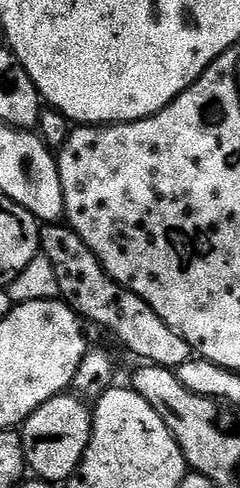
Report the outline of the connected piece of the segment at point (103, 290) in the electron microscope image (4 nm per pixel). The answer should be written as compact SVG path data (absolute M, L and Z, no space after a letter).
M67 226L41 227L40 250L46 258L50 258L51 264L54 266L54 275L58 278L58 290L60 291L59 299L63 300L65 304L69 304L81 321L105 328L114 339L121 340L134 355L141 356L141 361L149 364L157 364L163 368L175 370L182 362L193 359L192 347L181 336L174 334L174 330L170 330L170 326L166 326L166 322L162 322L162 318L158 318L158 314L154 314L151 306L142 298L138 298L138 294L134 294L129 288L122 286L114 278L110 278L110 274L100 265L98 258L90 250L90 246L86 246L86 242L82 242L82 238L74 229Z

